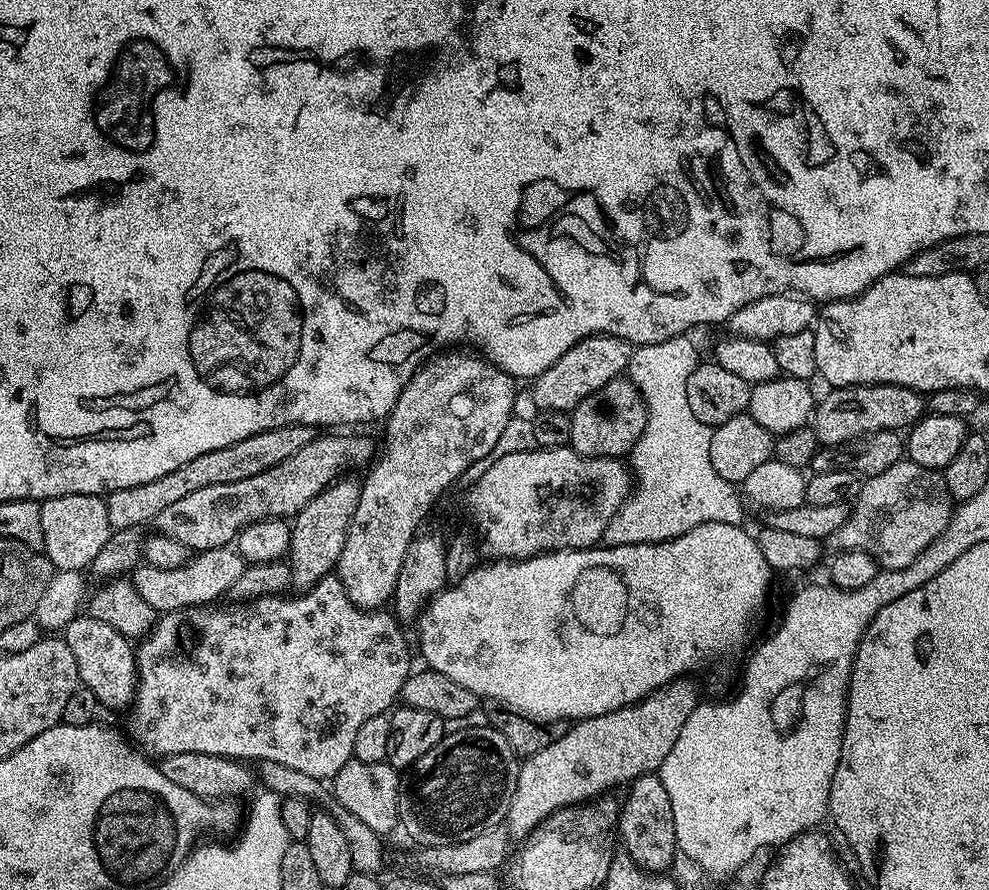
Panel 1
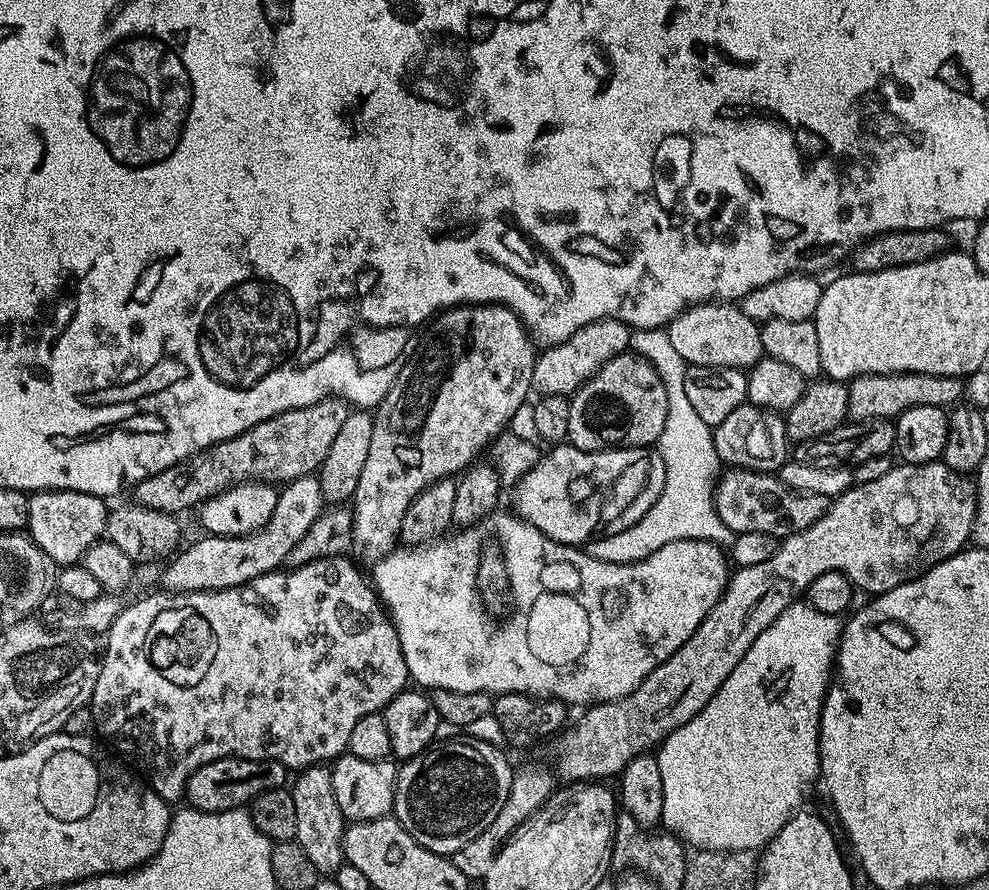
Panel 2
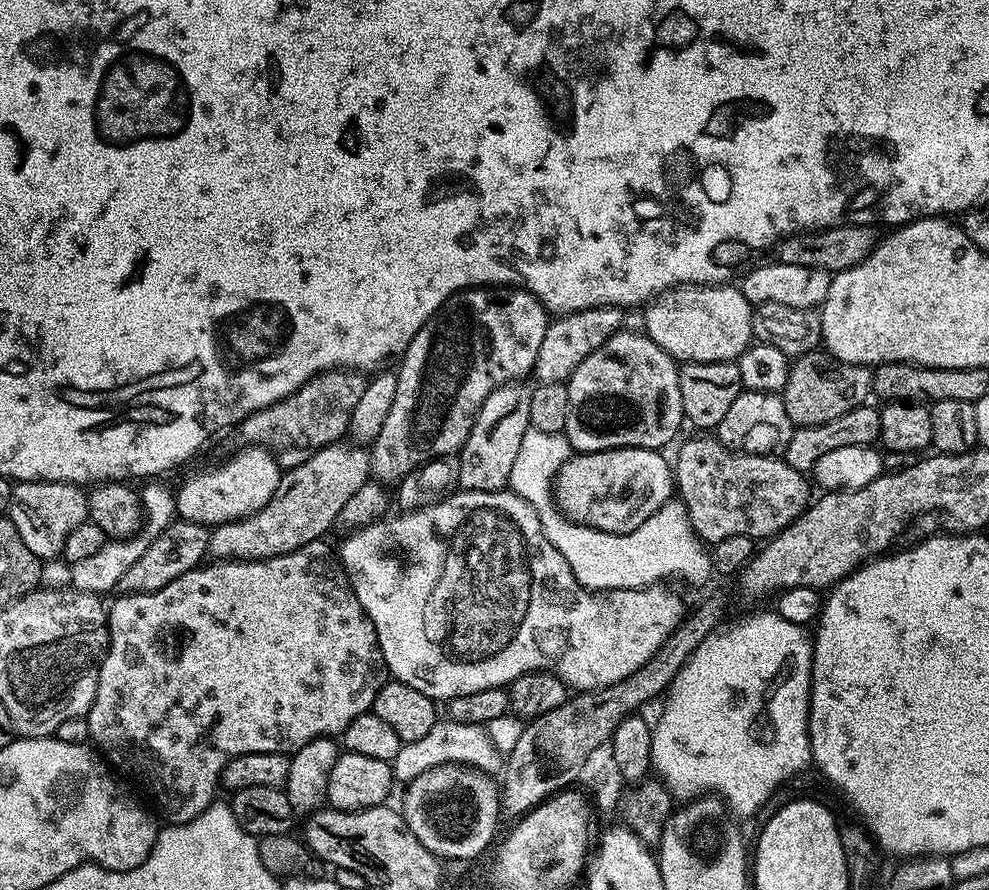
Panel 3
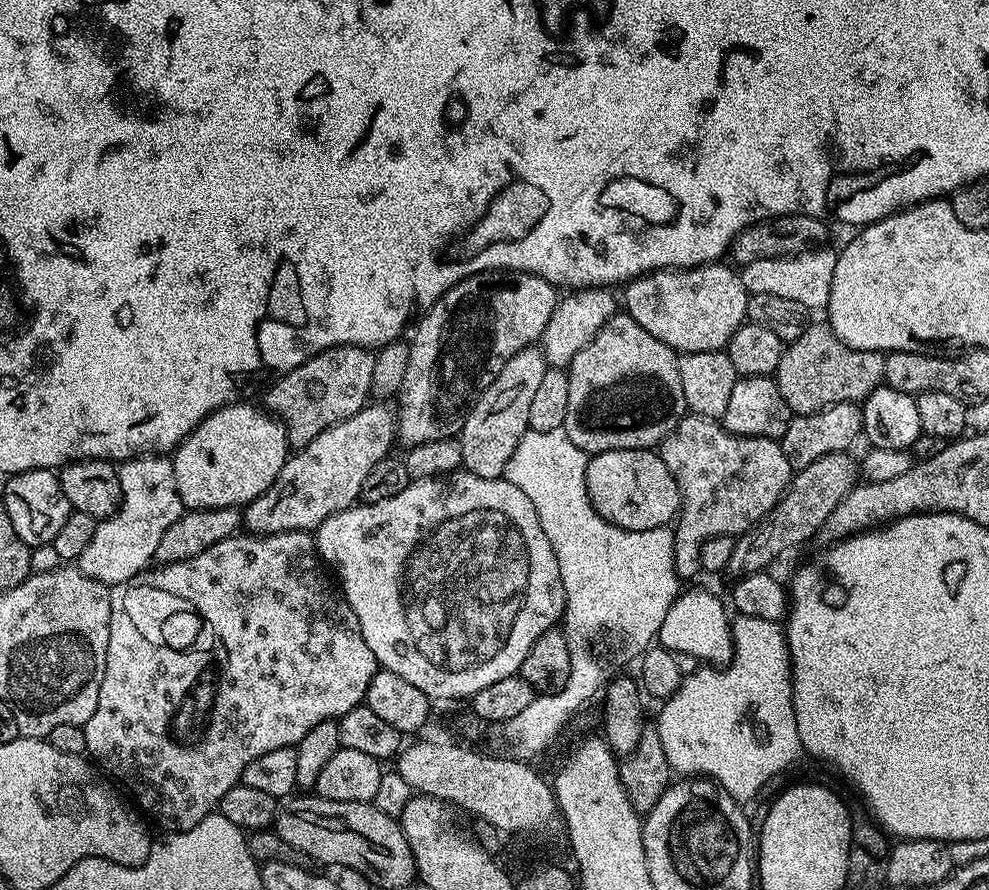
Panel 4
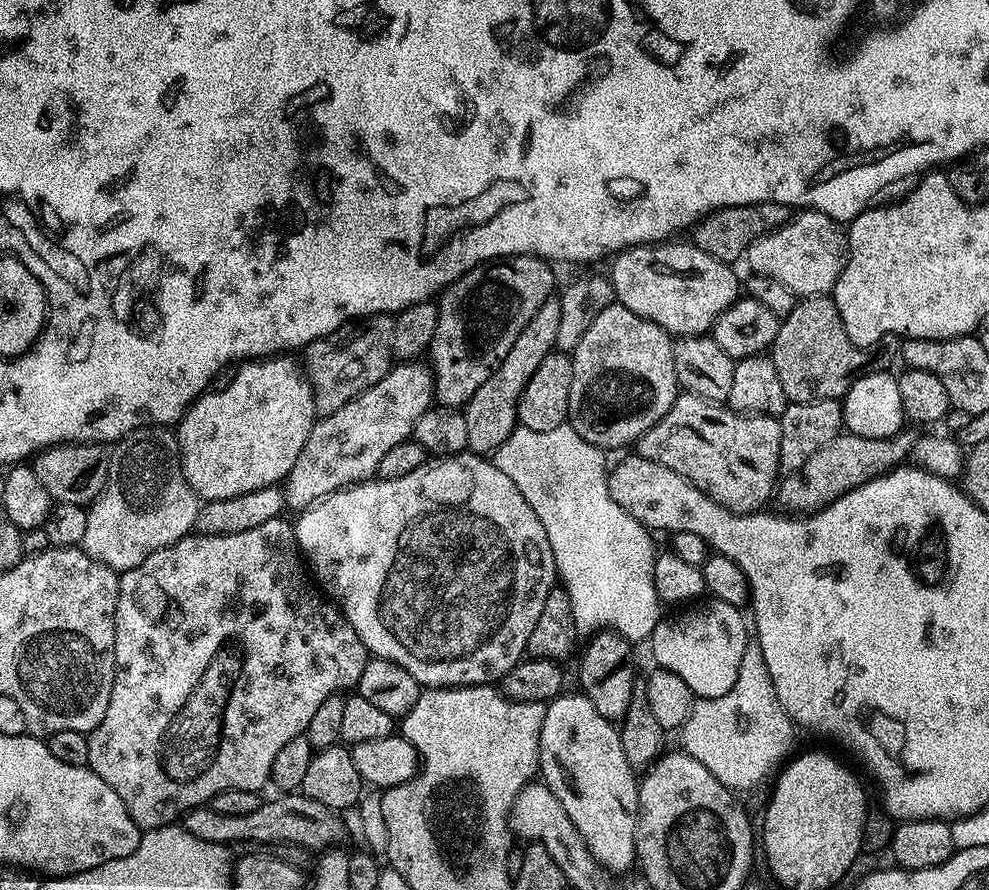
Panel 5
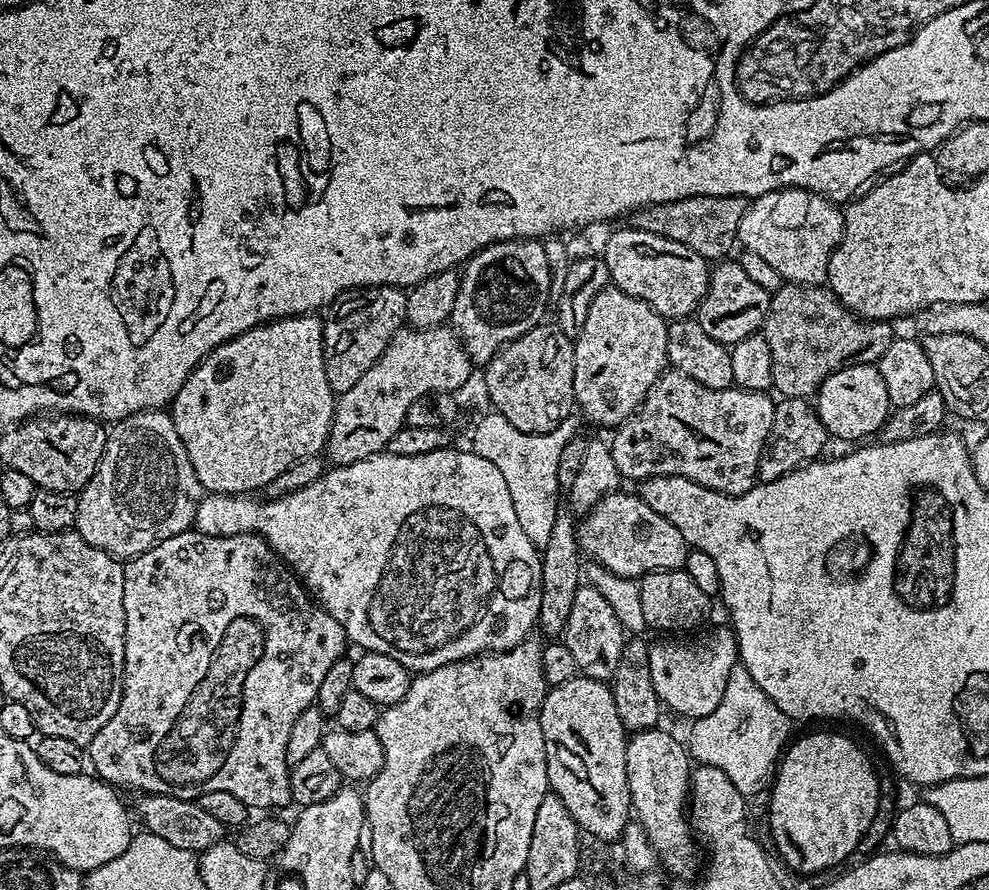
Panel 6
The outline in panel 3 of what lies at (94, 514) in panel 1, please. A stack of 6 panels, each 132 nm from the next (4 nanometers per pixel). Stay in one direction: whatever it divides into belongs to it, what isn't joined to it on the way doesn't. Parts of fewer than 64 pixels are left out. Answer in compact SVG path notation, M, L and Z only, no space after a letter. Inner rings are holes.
M25 480L13 487L6 515L14 522L18 534L22 534L22 542L30 546L41 562L55 560L63 553L66 538L70 538L70 534L89 519L88 492L79 484Z

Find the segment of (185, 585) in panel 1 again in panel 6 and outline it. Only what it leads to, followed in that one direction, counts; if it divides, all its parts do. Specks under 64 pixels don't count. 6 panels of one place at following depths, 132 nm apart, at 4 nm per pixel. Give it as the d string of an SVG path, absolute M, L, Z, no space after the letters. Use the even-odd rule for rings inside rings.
M451 327L401 328L394 334L392 344L386 346L382 358L358 378L355 386L339 393L326 445L327 459L333 465L343 466L381 455L390 438L405 427L408 411L415 400L431 392L459 393L472 371L472 360Z

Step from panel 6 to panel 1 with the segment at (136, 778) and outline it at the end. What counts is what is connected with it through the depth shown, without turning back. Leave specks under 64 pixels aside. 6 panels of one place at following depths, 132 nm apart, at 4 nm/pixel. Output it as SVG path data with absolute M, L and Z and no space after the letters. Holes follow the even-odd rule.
M336 574L322 577L312 588L299 594L259 596L256 600L232 602L229 605L229 608L205 606L165 612L157 619L152 631L139 641L138 651L135 653L136 692L126 712L127 735L131 743L149 758L163 758L174 754L214 754L241 762L278 762L279 765L288 766L320 781L331 781L338 770L342 770L342 766L353 759L354 737L358 734L358 729L369 718L385 715L400 700L400 691L410 675L408 640L400 629L401 621L388 610L369 610L354 606Z

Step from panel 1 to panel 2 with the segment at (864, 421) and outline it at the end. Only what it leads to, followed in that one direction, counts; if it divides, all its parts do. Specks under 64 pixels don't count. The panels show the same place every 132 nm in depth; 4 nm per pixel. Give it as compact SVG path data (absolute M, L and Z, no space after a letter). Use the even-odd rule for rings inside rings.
M891 372L890 374L862 374L848 385L848 420L892 420L914 406L938 406L945 410L964 400L964 380L959 376Z

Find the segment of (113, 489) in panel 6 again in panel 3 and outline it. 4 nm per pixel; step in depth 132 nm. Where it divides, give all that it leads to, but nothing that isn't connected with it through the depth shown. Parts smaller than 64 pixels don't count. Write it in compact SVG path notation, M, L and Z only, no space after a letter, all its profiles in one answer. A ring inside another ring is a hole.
M148 482L145 483L148 485L142 488L142 503L146 517L140 532L127 538L109 539L108 543L102 546L102 550L81 560L71 561L73 588L80 592L105 594L104 592L109 591L111 593L118 586L122 574L126 574L126 570L130 570L130 566L134 566L134 562L142 558L146 546L150 546L150 542L154 542L154 538L158 538L158 534L162 534L162 530L166 530L166 526L177 519L176 497L173 489L171 487L168 489L166 485L160 483L164 482Z

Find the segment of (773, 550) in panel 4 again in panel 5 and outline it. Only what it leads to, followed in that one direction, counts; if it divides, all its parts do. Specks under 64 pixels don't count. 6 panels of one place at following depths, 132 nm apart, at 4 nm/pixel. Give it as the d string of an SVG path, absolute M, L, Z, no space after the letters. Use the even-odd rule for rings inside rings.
M903 428L888 439L864 438L862 435L841 432L833 441L826 442L813 457L808 458L799 470L787 473L779 481L775 501L781 507L779 509L788 514L811 514L820 511L850 489L864 485L866 481L883 476L905 463L916 445L917 437L917 431L912 428Z

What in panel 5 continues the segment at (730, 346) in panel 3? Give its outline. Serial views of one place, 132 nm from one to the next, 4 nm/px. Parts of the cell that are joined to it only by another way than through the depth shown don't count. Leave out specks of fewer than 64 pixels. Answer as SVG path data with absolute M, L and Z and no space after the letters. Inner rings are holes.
M691 242L639 244L615 253L610 279L616 291L615 303L634 310L642 318L662 326L668 335L703 336L711 333L712 323L741 295L742 284L729 265L710 258Z

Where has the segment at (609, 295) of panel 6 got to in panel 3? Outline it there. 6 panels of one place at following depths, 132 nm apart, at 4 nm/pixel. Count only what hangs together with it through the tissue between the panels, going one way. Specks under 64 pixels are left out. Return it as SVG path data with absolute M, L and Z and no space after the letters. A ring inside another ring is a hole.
M627 330L615 332L606 342L602 342L602 346L598 346L598 350L594 350L594 354L590 354L590 358L586 358L586 362L582 362L582 366L578 366L578 370L574 370L574 374L566 381L568 393L570 394L570 410L566 414L566 426L564 427L563 434L567 436L570 448L577 453L605 452L615 448L664 450L664 447L679 434L680 427L685 427L686 424L684 411L682 410L682 390L678 390L679 373L680 369L677 361L668 356L666 350L662 350L662 346L655 344L644 332L630 332Z

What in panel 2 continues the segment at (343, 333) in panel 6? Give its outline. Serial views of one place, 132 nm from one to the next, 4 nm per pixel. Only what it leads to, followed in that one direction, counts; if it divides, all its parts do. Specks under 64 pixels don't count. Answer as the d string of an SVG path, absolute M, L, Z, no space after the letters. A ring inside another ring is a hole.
M328 396L305 408L266 418L266 422L258 422L258 426L250 426L250 430L234 438L187 456L182 462L158 474L150 474L150 478L142 478L142 482L134 486L135 503L150 510L181 514L187 508L195 509L211 496L222 494L239 484L259 482L283 486L291 480L311 476L324 465L326 454L330 454L330 445L346 423L349 411L347 400Z

